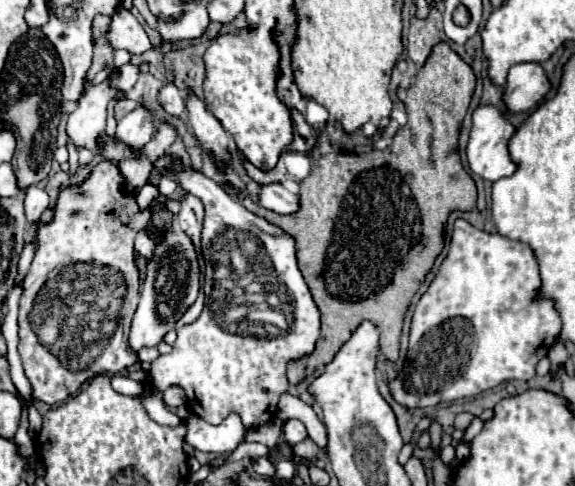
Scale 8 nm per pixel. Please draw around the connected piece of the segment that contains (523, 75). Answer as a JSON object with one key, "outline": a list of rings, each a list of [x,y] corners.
{"outline":[[[524,62],[510,68],[504,86],[504,104],[508,112],[522,114],[538,106],[550,90],[550,82],[540,64]]]}

